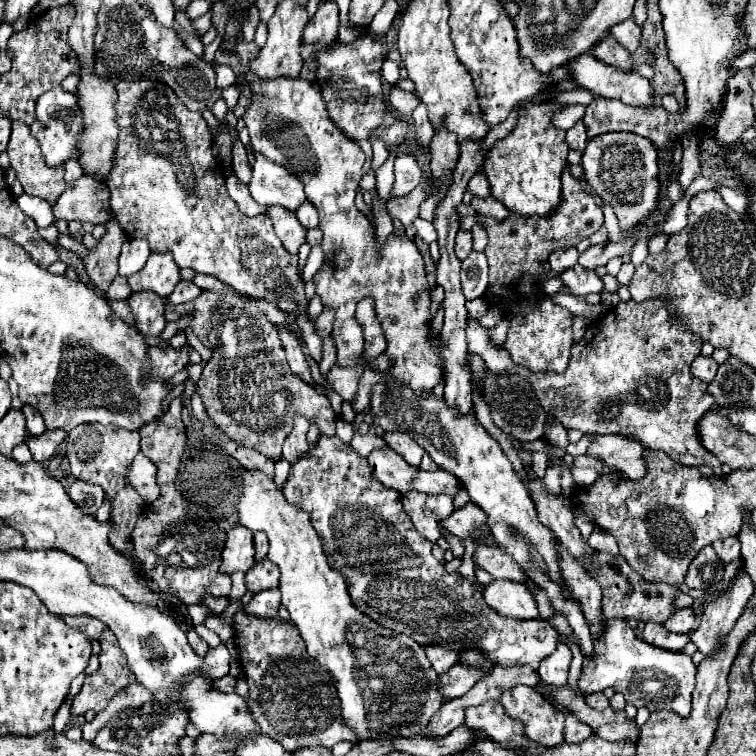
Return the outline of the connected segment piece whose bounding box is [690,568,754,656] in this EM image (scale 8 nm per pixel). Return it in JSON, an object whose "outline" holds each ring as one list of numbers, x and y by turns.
{"outline":[[738,568,730,588,720,594,720,598,714,598,700,620,700,626,690,634,690,640,696,644,696,648,710,656,718,646,722,636,732,630,736,618,742,614,746,602,750,600,754,592,754,584,744,568]]}

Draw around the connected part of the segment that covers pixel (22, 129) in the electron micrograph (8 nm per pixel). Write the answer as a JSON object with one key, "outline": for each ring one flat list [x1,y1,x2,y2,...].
{"outline":[[14,122,12,136,6,148,10,156,10,164,16,170,16,178,20,180,22,188,30,196,44,198,46,202,54,204,58,196,64,192,64,168,48,168,40,154,40,146,26,124]]}

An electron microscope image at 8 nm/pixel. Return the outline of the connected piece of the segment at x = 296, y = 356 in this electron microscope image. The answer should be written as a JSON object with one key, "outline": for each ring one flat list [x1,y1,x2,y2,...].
{"outline":[[276,326,278,334,280,334,280,340,282,340,282,346,286,350,286,358,288,358,288,364,290,364,290,370,300,376,304,382,312,384,312,376,310,376,310,368,304,360,304,354,302,354,302,348,300,348,300,342,296,338,294,332,290,332,286,326]]}

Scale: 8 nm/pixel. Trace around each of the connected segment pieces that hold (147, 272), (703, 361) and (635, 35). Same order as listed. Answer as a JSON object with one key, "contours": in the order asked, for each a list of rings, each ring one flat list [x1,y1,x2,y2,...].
{"contours":[[[156,252,156,254,150,254,146,266,140,272,136,272,132,278,128,278,128,284,134,292,150,290,150,292,156,292,158,296,166,298,180,280,182,280,180,268,172,260,172,254]],[[698,356,698,358,694,358,694,362,692,362,690,370,692,370,692,374,694,374,696,378,700,378,702,382,706,382,706,384,708,384,708,382,712,382,712,378,716,376,718,364,716,364,712,358]],[[632,18,612,26,610,34,630,52,634,52,638,48,638,42,640,42,640,34,642,34,642,26,638,26]]]}

